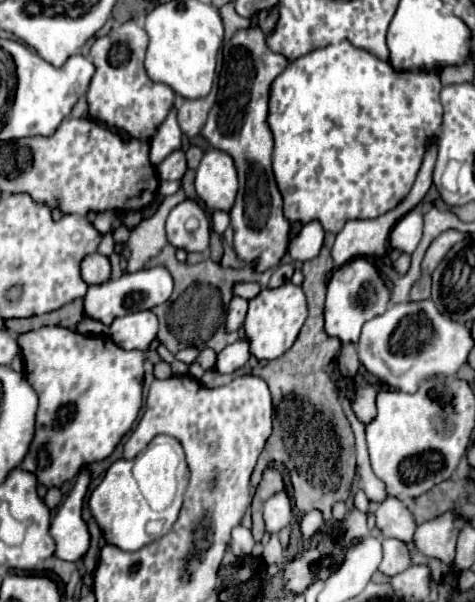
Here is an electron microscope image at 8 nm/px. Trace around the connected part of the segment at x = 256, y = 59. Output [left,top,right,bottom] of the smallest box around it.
[201,27,289,271]

